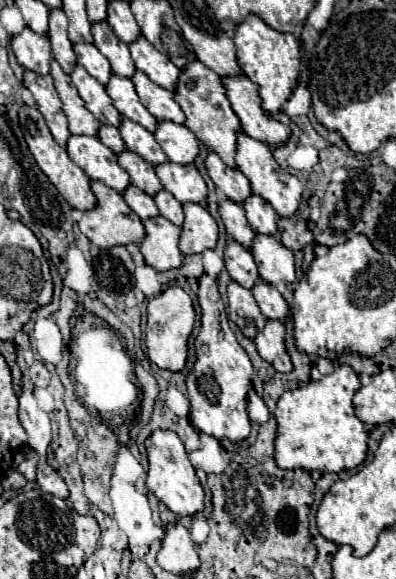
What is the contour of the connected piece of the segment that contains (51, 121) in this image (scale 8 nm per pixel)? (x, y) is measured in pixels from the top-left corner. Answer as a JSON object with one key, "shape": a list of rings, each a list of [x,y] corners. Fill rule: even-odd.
{"shape":[[[25,69],[23,73],[23,85],[33,93],[39,111],[43,113],[47,127],[51,129],[55,141],[65,147],[65,141],[69,139],[69,129],[67,129],[67,117],[61,109],[61,101],[57,97],[57,91],[53,87],[51,75],[37,75],[35,71]]]}

